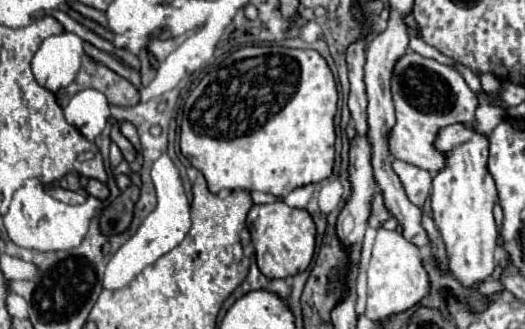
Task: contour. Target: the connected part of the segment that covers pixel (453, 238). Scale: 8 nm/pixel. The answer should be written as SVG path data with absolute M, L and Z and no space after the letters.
M453 124L439 132L435 146L447 154L447 166L433 180L433 220L441 232L449 270L453 272L455 280L459 280L465 288L477 290L483 280L493 276L493 254L499 236L493 220L497 190L491 174L487 172L487 138L481 138L473 128Z

